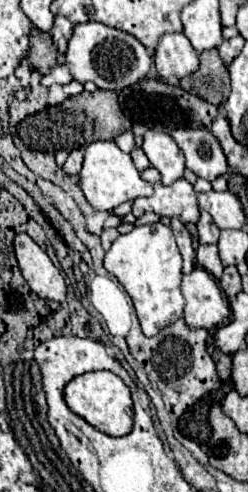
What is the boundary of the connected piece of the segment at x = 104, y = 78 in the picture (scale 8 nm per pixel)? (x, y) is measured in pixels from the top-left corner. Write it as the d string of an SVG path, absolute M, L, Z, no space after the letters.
M85 22L77 24L73 30L73 36L69 40L69 50L67 50L67 66L73 74L73 78L81 84L85 82L95 82L103 90L123 90L141 78L147 76L151 68L151 54L147 48L131 34L99 24L99 22Z

